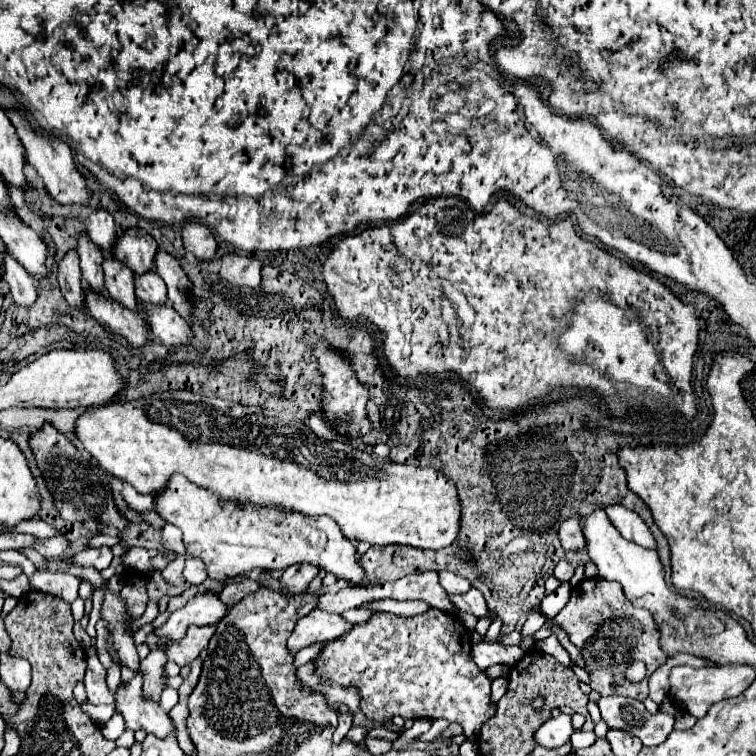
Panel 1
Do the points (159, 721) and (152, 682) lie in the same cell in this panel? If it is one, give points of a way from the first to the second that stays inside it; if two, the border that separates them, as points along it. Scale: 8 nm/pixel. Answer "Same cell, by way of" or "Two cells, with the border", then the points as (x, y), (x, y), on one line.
Two cells, with the border (139, 672), (142, 676), (142, 689), (144, 690), (144, 695), (150, 701), (158, 702)

